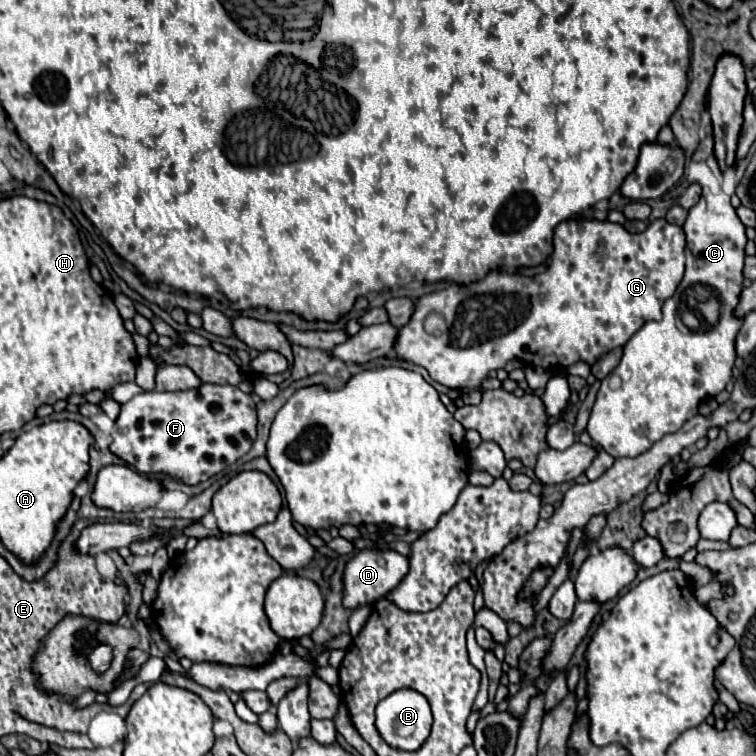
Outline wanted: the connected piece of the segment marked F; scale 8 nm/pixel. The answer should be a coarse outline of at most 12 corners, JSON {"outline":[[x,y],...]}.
{"outline":[[231,384],[145,390],[109,450],[139,474],[209,480],[257,440]]}

